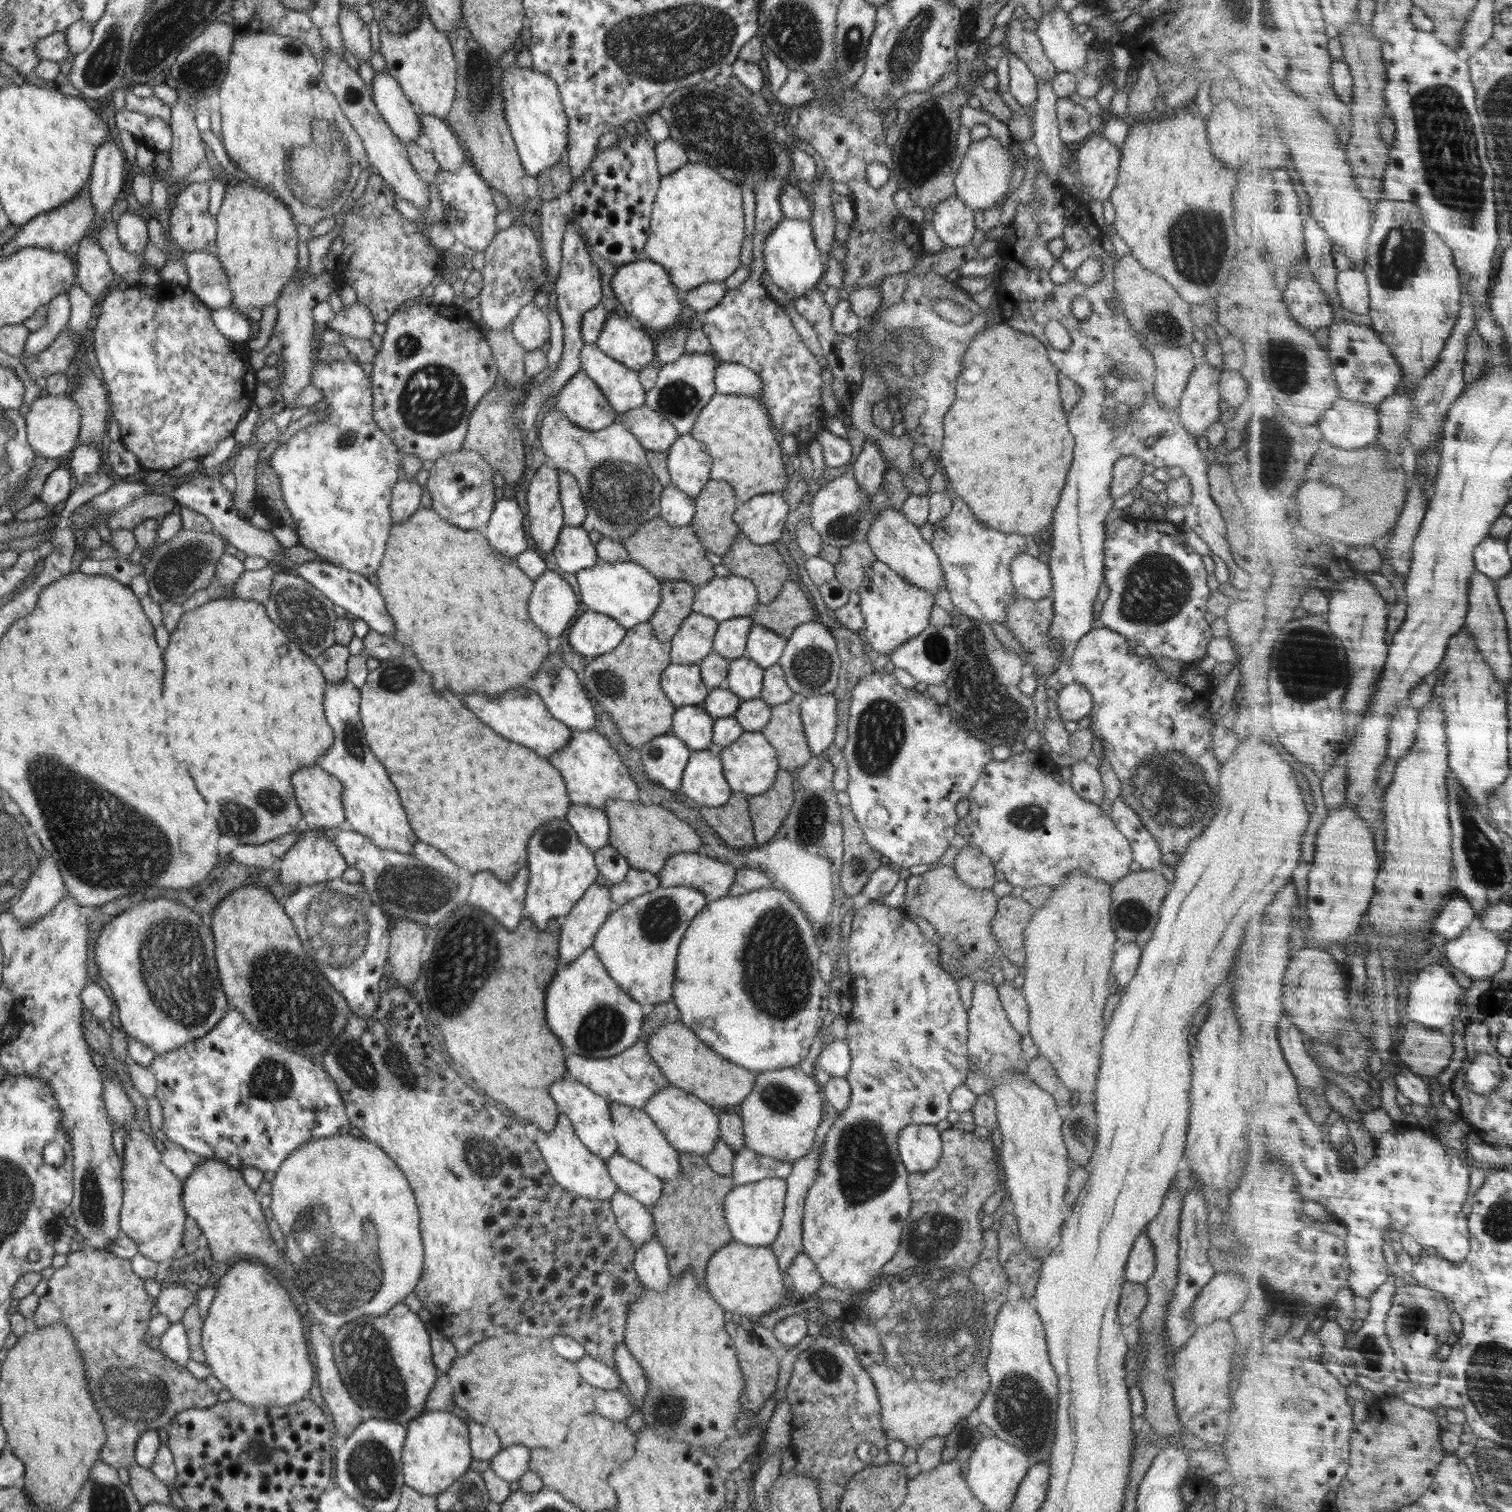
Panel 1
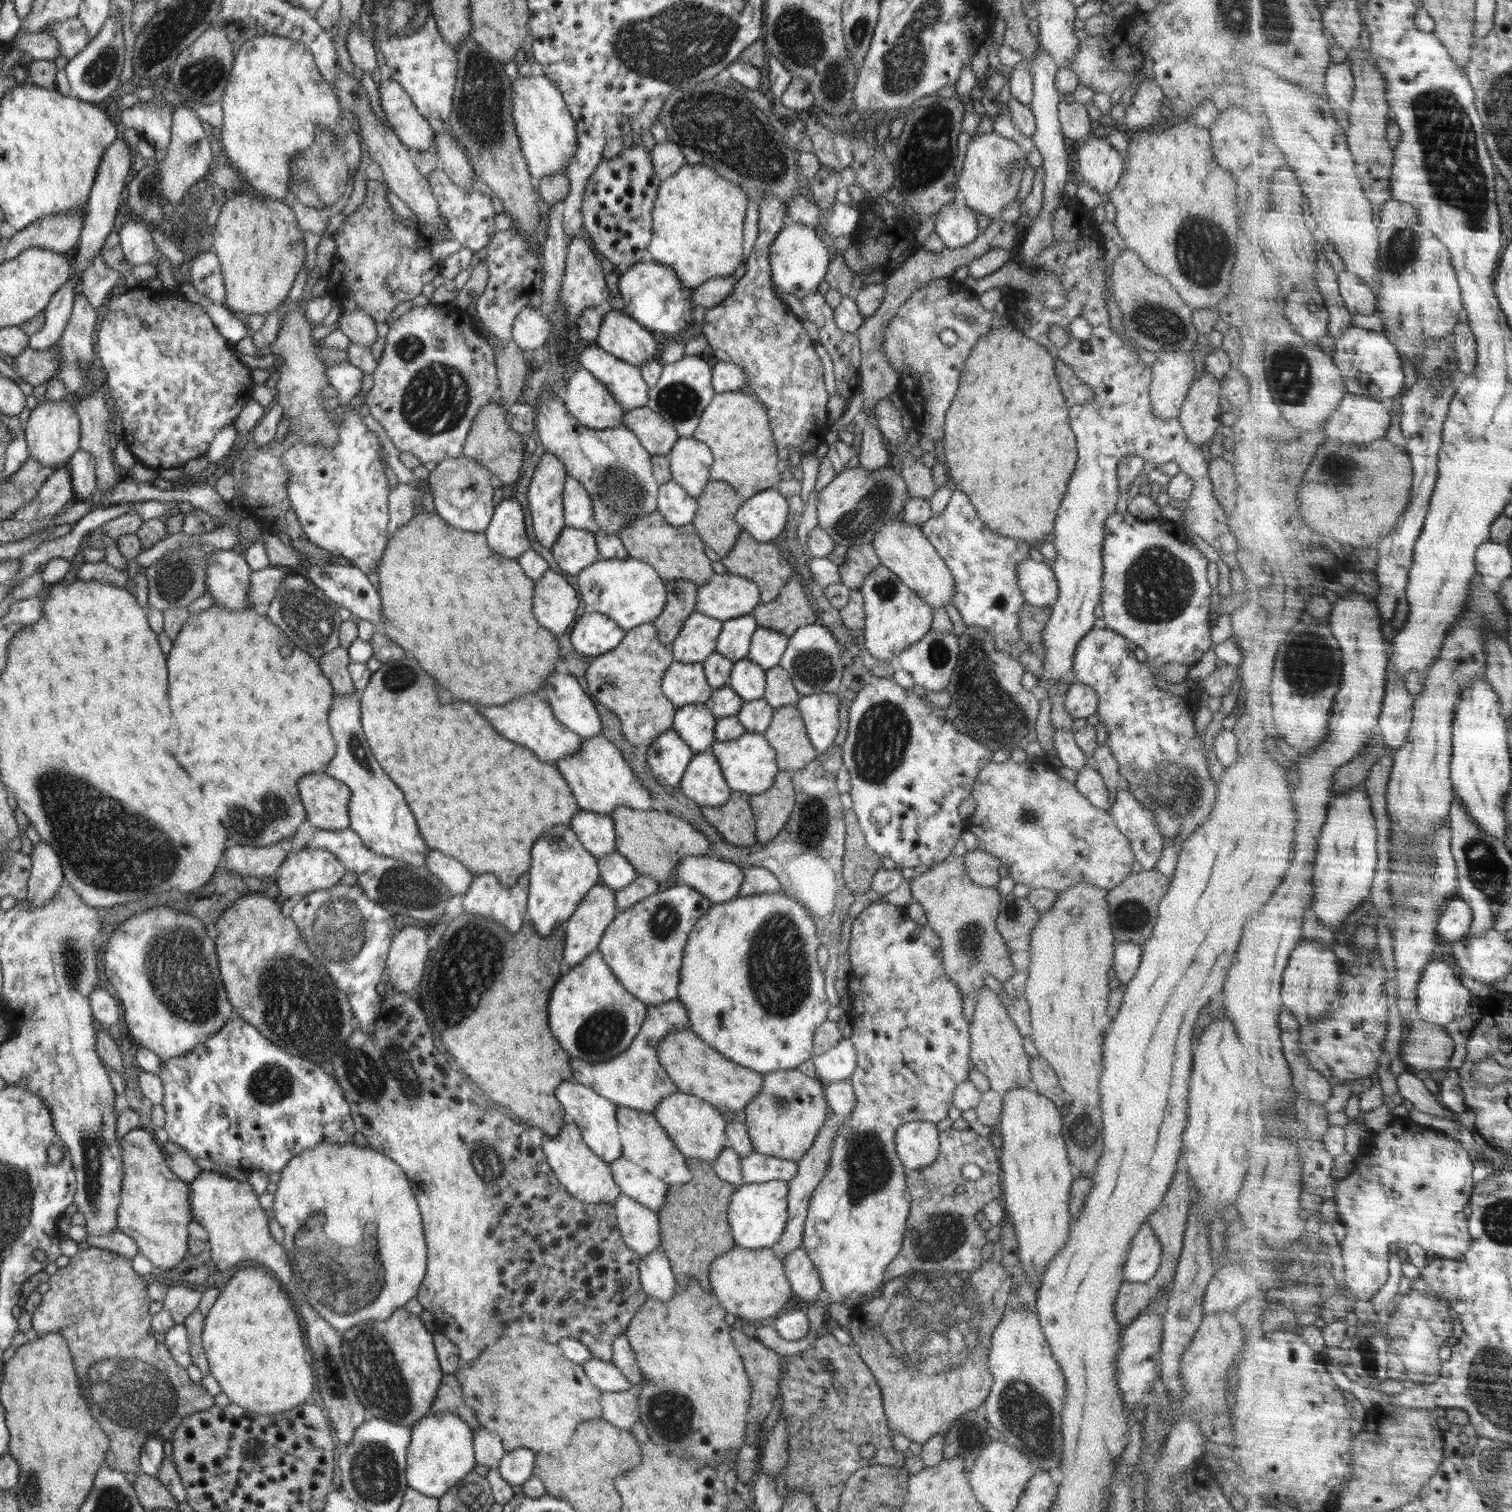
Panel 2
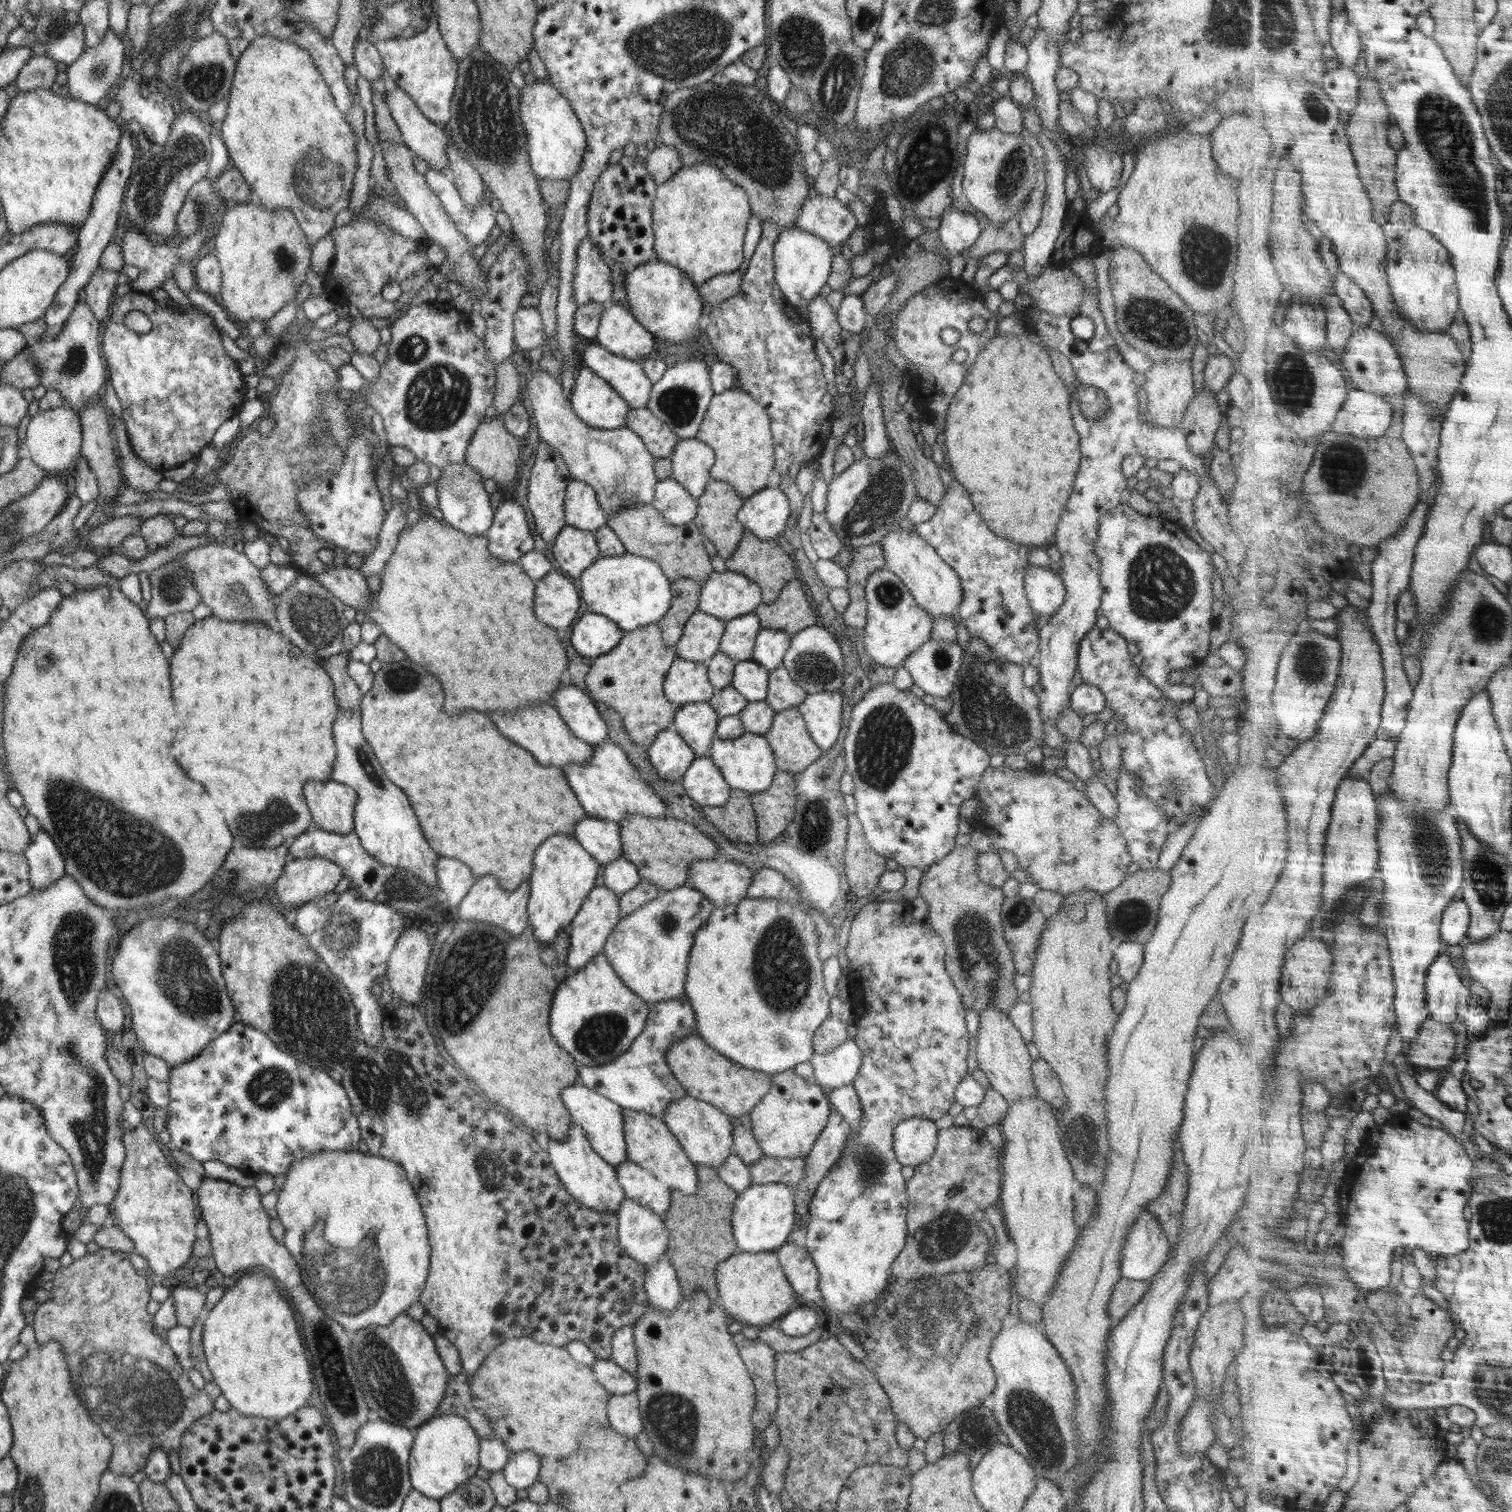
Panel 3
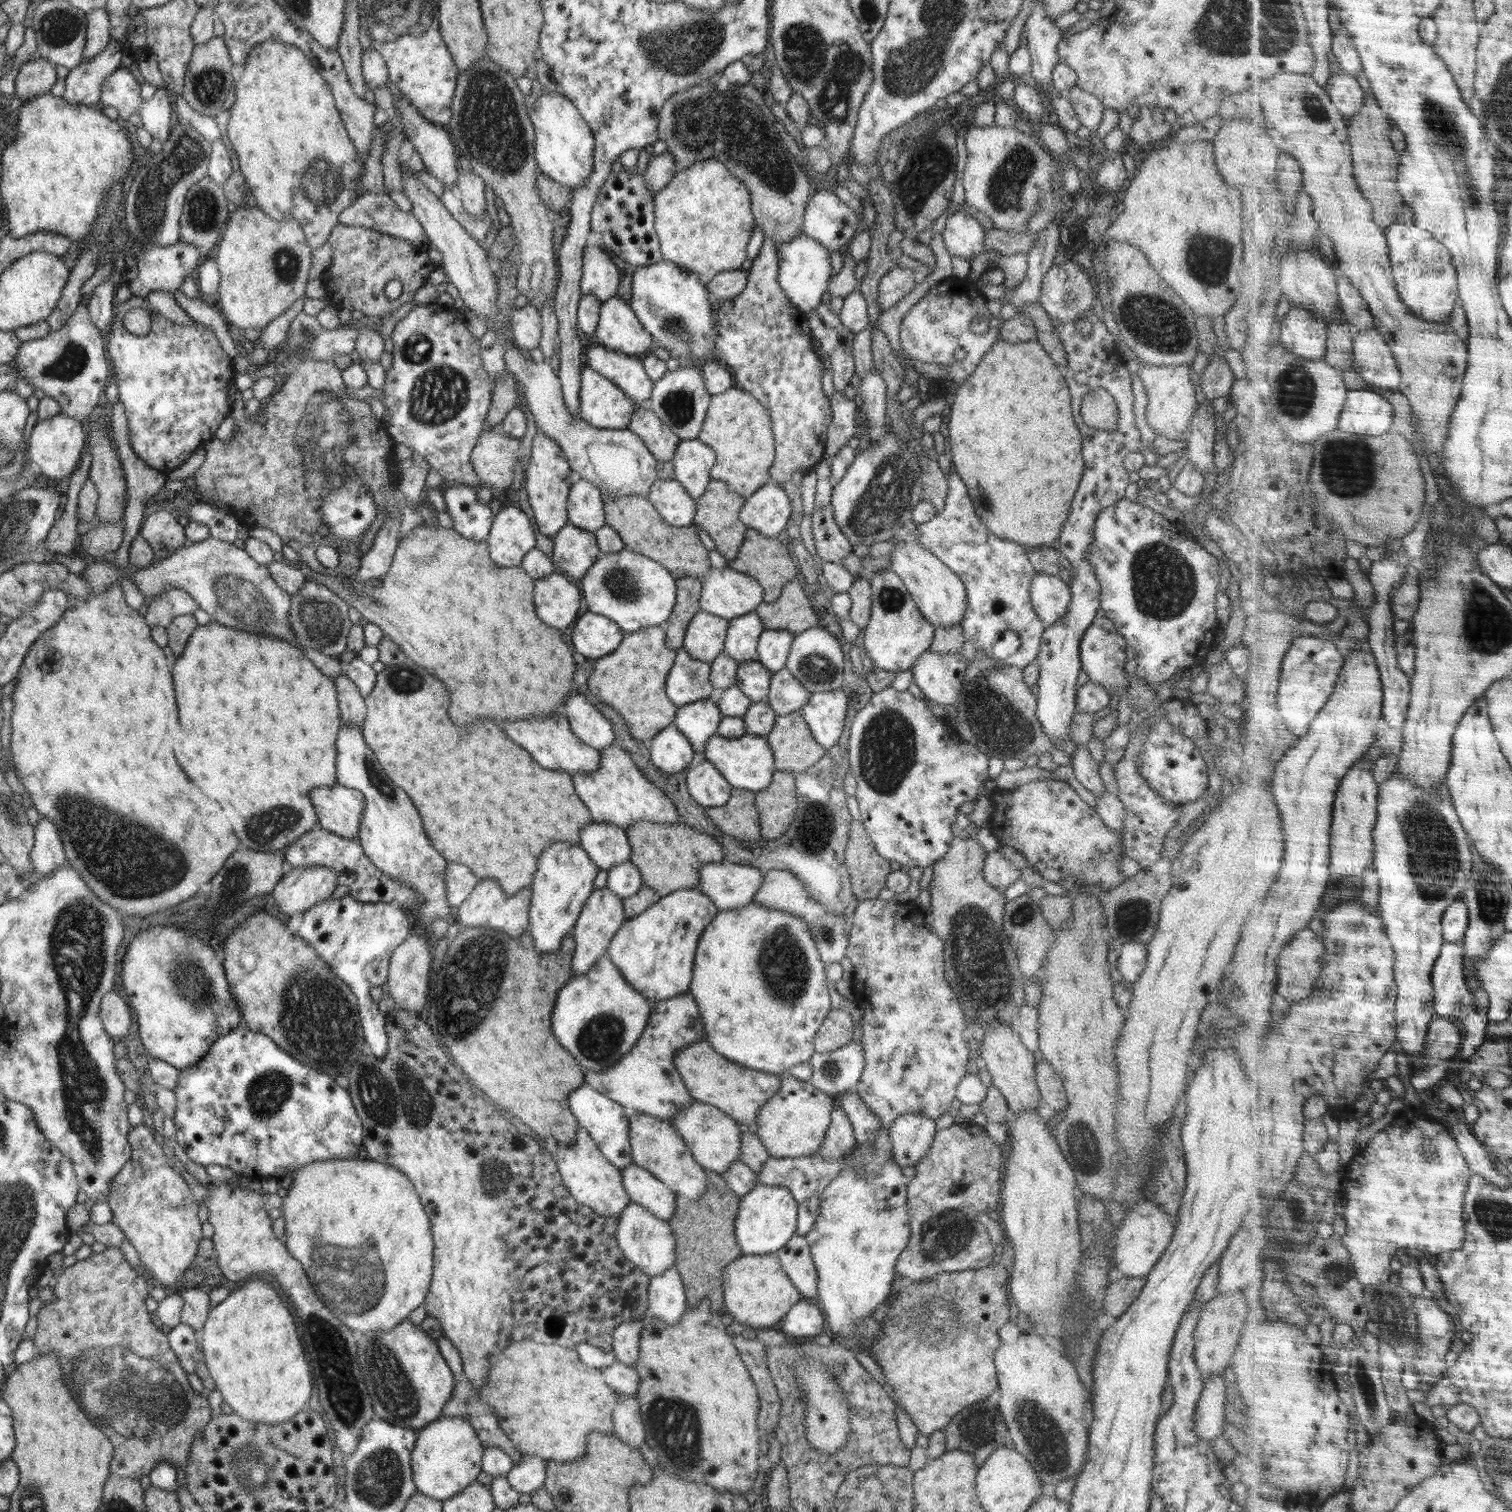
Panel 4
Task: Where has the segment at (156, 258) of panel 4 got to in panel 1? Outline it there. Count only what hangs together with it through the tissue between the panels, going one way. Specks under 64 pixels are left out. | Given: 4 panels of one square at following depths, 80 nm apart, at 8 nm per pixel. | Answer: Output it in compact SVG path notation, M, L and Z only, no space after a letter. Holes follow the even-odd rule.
M134 212L123 213L117 221L117 235L122 246L136 256L144 256L144 249L148 244L147 222L140 214Z

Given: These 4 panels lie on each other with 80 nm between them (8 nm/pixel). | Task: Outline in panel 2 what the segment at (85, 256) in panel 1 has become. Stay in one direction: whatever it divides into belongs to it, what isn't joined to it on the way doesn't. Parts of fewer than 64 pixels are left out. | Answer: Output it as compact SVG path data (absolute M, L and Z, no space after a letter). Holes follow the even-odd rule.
M98 253L83 270L81 276L82 294L88 302L98 310L107 303L110 293L115 292L116 281L121 277L119 272L112 270Z

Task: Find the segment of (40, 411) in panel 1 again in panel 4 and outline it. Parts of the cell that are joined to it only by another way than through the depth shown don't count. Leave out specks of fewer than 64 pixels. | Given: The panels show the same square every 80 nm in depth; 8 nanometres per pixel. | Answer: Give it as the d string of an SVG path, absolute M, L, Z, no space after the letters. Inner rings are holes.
M56 414L52 418L36 421L30 440L28 440L28 454L37 472L47 476L52 485L58 485L65 491L72 472L78 468L81 454L86 448L86 428L78 420L68 418L64 414Z

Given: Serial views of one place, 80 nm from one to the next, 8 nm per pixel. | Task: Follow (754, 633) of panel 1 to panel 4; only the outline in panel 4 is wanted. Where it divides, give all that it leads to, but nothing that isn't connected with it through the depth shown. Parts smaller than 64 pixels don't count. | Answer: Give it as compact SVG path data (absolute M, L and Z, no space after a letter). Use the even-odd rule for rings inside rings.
M764 629L757 644L757 661L776 672L785 667L795 634L784 629Z

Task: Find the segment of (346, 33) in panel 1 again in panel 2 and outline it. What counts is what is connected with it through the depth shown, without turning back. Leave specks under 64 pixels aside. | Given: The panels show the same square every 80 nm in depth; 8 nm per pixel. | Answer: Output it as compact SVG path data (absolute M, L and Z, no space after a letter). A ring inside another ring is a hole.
M359 26L349 30L345 47L351 58L351 62L364 73L370 73L376 68L376 50L370 36L365 36Z

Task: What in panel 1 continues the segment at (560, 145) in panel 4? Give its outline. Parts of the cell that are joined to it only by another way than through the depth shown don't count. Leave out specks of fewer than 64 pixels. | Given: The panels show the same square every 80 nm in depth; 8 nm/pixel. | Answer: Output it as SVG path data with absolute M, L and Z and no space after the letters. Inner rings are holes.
M514 64L508 70L502 70L499 86L504 97L504 118L507 120L525 174L537 177L545 168L554 166L558 161L566 160L569 135L568 117L564 112L556 83L548 75L535 68L526 69Z

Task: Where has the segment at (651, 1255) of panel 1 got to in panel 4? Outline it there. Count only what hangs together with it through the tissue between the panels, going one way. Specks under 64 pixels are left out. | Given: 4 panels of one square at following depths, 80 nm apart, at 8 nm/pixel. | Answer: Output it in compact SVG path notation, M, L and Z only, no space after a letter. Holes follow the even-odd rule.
M676 1267L650 1278L647 1291L649 1316L666 1324L676 1324L688 1308L684 1283Z

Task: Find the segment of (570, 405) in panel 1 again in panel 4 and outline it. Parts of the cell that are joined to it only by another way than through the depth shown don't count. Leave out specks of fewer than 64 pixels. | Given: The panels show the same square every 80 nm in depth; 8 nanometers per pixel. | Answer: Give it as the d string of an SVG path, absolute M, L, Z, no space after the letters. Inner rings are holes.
M588 365L581 370L580 417L595 428L628 429L638 406Z

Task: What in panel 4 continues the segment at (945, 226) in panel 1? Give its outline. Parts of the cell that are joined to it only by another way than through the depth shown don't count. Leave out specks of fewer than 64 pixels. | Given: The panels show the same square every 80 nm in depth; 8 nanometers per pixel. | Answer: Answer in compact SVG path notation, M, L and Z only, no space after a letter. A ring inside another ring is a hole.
M962 211L950 215L941 233L946 250L951 256L962 256L971 261L985 250L984 228L978 219Z

